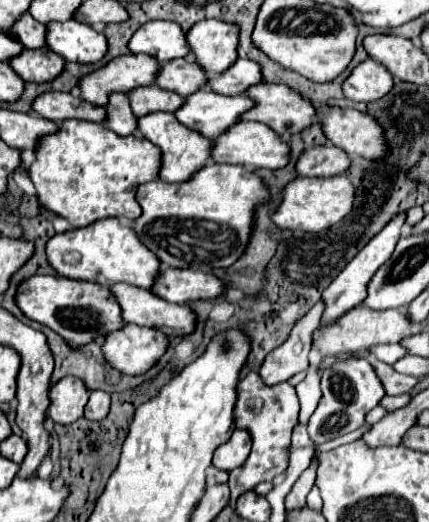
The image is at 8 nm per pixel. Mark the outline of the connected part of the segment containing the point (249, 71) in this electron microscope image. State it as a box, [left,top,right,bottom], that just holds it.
[205,58,261,96]

